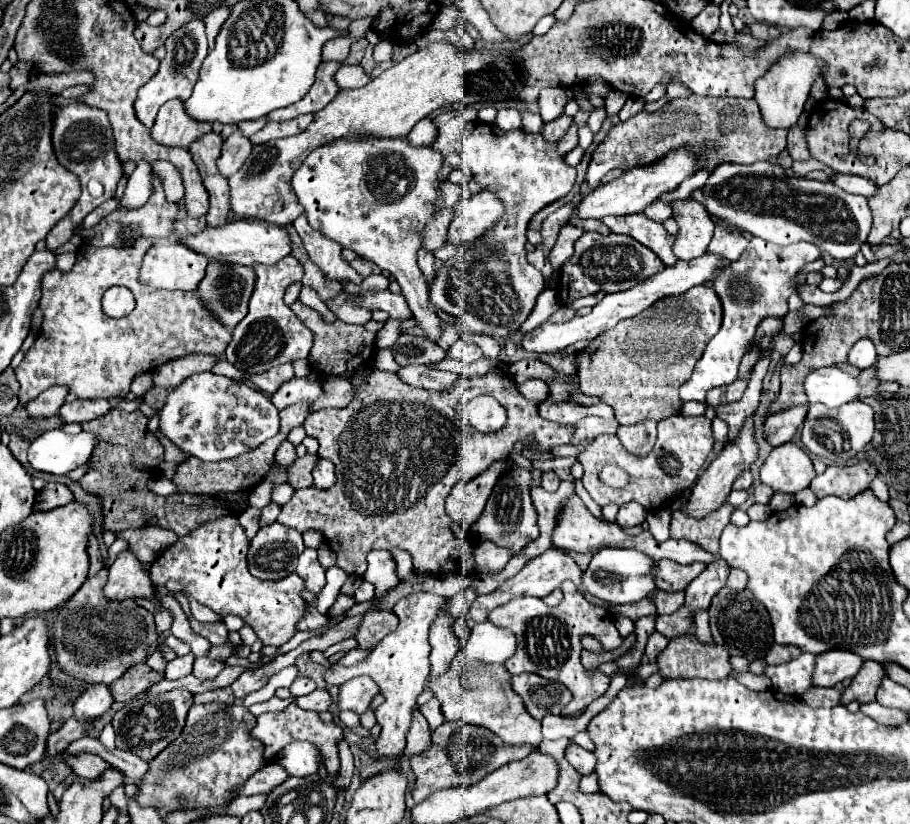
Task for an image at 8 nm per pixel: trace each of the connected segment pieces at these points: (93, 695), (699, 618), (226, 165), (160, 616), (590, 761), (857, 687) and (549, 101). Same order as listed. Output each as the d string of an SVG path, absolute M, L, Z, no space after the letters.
M89 686L75 702L73 702L73 716L79 722L89 722L105 714L113 704L113 696L109 686Z
M705 610L701 614L697 612L697 616L695 616L695 636L697 636L697 640L713 642L711 632L709 632L709 614Z
M235 130L223 142L223 152L217 158L219 172L225 178L231 176L231 174L235 174L241 168L241 164L247 160L249 154L251 154L251 142L249 142L249 138L245 138L241 130Z
M159 610L155 614L155 626L157 626L157 634L165 634L171 626L171 614L167 610Z
M571 744L571 746L567 748L565 758L567 758L567 762L569 762L577 772L581 772L581 774L591 774L591 772L595 770L595 764L597 764L595 754L583 750L583 748L577 746L577 744Z
M865 660L861 670L855 674L855 678L851 680L851 684L841 692L841 704L849 704L853 700L857 700L859 704L865 702L873 702L875 700L875 692L879 688L881 678L885 676L883 666L879 662L873 660Z
M547 88L539 94L539 114L543 118L543 122L549 122L549 120L555 120L557 116L563 114L563 106L567 100L573 98L573 92L571 90L565 90L565 88Z

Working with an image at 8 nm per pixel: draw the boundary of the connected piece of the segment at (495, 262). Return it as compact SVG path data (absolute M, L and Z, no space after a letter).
M445 110L433 118L439 136L433 144L433 150L441 152L445 162L437 172L437 180L447 180L451 170L459 165L466 165L466 177L473 177L473 180L483 188L501 198L505 204L505 214L497 222L497 226L485 234L485 238L477 238L471 246L461 246L459 254L455 258L445 260L437 266L435 278L429 284L429 296L435 308L463 320L467 328L475 334L487 334L495 338L507 338L511 336L531 314L537 296L543 292L545 282L539 270L535 270L525 260L525 242L527 242L527 224L533 214L537 214L547 204L555 202L557 198L563 198L569 194L569 190L575 184L575 168L565 164L565 154L578 144L578 127L575 122L569 126L565 138L557 146L553 142L545 142L541 134L529 134L525 130L501 130L497 124L485 124L485 122L467 122L461 125L461 112L457 110Z

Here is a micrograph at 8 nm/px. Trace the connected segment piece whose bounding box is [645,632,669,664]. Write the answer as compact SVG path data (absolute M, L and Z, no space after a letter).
M653 632L651 636L649 636L649 642L647 642L647 648L645 648L645 656L647 656L647 660L649 660L649 664L655 664L655 660L657 660L657 656L665 650L665 646L667 646L667 638L663 636L663 634L659 634L659 632Z

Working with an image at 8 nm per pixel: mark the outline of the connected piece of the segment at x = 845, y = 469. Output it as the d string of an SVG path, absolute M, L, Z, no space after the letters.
M867 460L855 466L829 466L823 474L815 476L809 488L817 494L817 498L839 496L843 500L849 500L855 494L863 492L875 476L877 470Z

